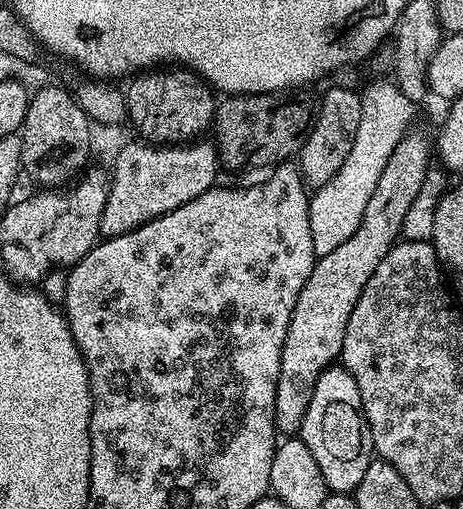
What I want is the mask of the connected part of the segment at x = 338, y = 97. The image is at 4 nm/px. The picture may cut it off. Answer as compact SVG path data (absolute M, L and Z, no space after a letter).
M334 86L320 98L318 119L300 151L302 176L311 187L324 185L340 172L340 168L344 168L344 160L348 160L348 152L352 152L352 140L356 140L356 128L360 128L361 107L361 93L346 86Z

